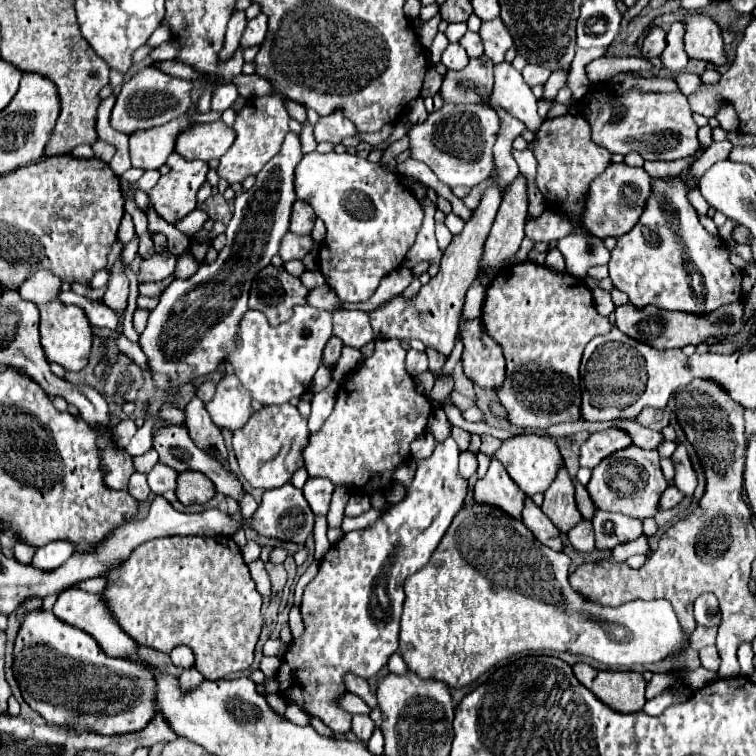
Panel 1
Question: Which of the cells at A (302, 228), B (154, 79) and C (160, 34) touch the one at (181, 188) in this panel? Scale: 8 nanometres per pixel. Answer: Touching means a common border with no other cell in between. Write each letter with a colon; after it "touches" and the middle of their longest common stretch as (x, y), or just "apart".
A: apart
B: apart
C: apart

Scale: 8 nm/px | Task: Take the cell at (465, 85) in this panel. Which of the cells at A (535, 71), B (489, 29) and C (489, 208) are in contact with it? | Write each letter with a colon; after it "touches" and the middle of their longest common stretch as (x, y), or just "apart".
A: apart
B: touches (489, 59)
C: apart

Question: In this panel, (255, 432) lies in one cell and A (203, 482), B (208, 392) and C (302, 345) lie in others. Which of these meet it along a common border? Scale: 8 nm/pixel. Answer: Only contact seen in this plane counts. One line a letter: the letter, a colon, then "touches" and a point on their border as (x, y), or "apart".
A: apart
B: apart
C: touches (276, 404)

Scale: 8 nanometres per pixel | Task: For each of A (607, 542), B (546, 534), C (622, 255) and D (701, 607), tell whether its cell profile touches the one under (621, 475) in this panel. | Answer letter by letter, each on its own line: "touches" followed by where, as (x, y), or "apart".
A: touches (620, 513)
B: apart
C: apart
D: apart

